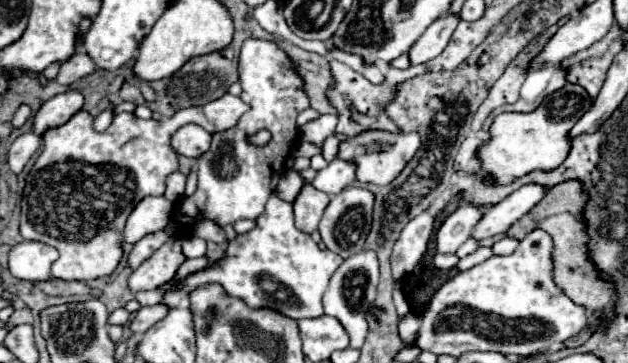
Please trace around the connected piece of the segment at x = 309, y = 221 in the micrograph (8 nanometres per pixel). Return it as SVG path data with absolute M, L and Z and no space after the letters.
M303 186L299 196L293 202L295 226L308 234L317 230L325 206L329 204L329 196L325 192L315 190L313 186Z

